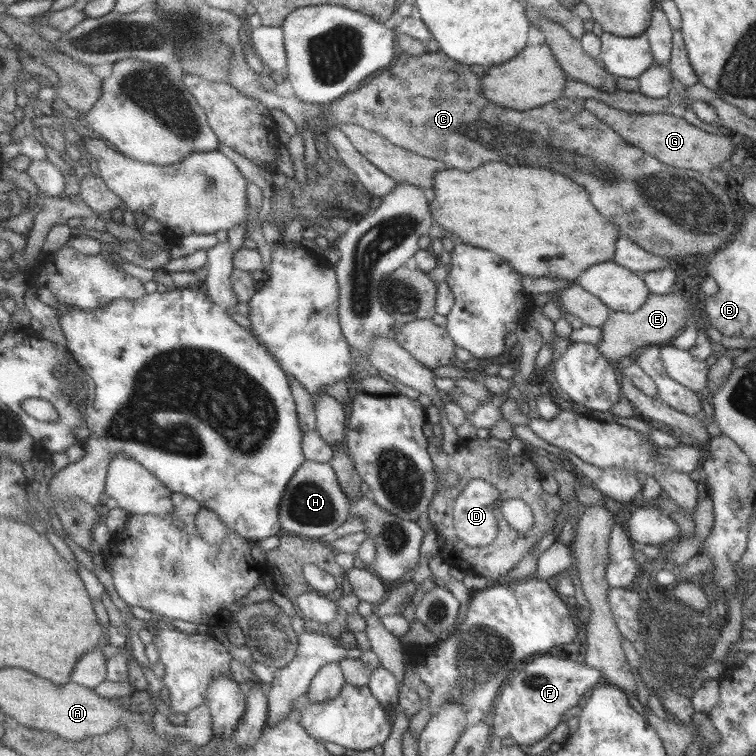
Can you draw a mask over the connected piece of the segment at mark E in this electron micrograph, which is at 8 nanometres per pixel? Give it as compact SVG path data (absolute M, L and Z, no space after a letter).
M649 293L645 302L631 314L611 311L607 320L600 326L601 339L595 347L609 362L617 362L621 356L632 358L641 348L667 342L675 336L677 330L693 323L694 319L697 318L694 307L691 306L691 303L687 303L687 297L679 296L679 294Z

